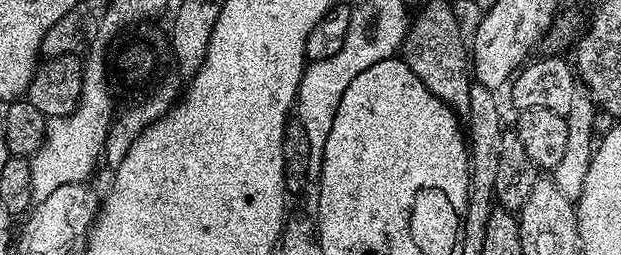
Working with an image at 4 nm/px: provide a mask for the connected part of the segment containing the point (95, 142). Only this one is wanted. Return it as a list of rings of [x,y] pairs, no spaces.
[[[91,52],[87,53],[88,64],[86,60],[82,68],[82,94],[78,106],[70,114],[53,116],[48,120],[42,146],[28,160],[33,201],[49,197],[62,186],[87,181],[88,175],[96,168],[96,159],[101,159],[114,111],[112,92],[108,89],[108,72],[104,69],[104,56],[100,52]]]

